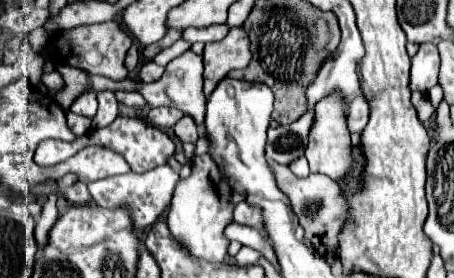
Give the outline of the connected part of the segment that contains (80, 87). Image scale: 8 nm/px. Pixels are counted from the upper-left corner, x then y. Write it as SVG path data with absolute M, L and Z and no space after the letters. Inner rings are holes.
M60 65L58 71L64 75L64 89L58 93L56 101L62 109L70 109L70 105L90 89L90 81L88 81L88 75L82 71L82 69L76 69L76 67L70 67L70 65Z

